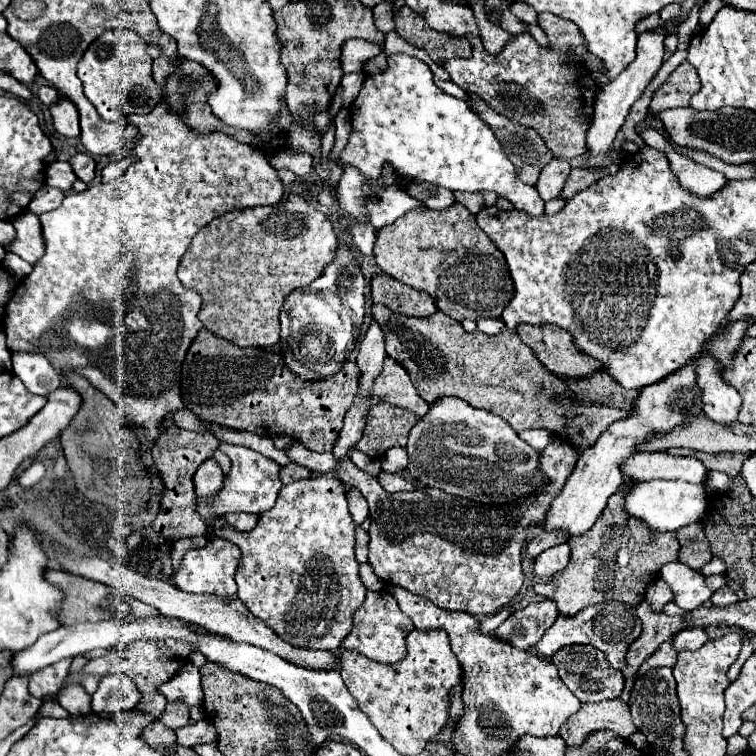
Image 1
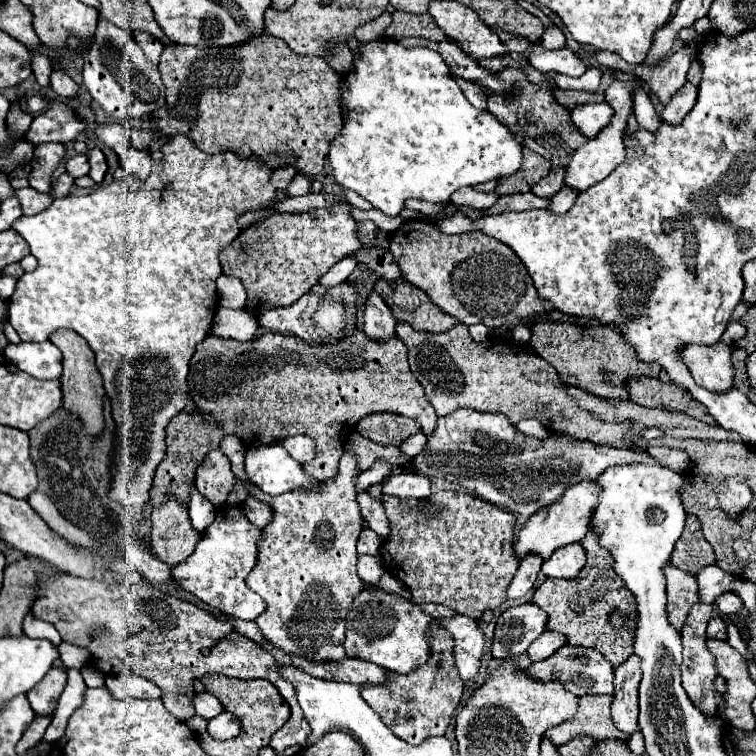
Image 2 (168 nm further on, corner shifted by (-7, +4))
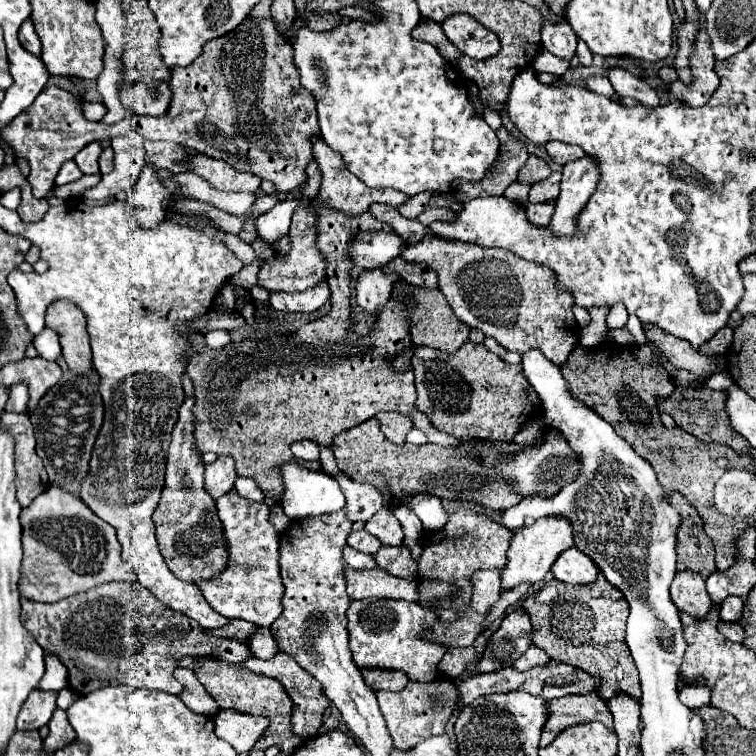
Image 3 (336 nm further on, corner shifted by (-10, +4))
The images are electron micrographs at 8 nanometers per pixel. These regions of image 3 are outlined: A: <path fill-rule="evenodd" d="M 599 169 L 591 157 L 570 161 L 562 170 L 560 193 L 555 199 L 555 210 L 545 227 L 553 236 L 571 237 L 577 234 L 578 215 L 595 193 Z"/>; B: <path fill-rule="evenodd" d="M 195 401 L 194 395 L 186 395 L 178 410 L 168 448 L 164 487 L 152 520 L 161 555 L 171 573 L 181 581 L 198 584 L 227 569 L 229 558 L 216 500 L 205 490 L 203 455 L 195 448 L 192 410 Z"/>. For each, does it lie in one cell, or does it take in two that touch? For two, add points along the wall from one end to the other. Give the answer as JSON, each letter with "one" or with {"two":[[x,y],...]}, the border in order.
{"A":"one","B":"one"}

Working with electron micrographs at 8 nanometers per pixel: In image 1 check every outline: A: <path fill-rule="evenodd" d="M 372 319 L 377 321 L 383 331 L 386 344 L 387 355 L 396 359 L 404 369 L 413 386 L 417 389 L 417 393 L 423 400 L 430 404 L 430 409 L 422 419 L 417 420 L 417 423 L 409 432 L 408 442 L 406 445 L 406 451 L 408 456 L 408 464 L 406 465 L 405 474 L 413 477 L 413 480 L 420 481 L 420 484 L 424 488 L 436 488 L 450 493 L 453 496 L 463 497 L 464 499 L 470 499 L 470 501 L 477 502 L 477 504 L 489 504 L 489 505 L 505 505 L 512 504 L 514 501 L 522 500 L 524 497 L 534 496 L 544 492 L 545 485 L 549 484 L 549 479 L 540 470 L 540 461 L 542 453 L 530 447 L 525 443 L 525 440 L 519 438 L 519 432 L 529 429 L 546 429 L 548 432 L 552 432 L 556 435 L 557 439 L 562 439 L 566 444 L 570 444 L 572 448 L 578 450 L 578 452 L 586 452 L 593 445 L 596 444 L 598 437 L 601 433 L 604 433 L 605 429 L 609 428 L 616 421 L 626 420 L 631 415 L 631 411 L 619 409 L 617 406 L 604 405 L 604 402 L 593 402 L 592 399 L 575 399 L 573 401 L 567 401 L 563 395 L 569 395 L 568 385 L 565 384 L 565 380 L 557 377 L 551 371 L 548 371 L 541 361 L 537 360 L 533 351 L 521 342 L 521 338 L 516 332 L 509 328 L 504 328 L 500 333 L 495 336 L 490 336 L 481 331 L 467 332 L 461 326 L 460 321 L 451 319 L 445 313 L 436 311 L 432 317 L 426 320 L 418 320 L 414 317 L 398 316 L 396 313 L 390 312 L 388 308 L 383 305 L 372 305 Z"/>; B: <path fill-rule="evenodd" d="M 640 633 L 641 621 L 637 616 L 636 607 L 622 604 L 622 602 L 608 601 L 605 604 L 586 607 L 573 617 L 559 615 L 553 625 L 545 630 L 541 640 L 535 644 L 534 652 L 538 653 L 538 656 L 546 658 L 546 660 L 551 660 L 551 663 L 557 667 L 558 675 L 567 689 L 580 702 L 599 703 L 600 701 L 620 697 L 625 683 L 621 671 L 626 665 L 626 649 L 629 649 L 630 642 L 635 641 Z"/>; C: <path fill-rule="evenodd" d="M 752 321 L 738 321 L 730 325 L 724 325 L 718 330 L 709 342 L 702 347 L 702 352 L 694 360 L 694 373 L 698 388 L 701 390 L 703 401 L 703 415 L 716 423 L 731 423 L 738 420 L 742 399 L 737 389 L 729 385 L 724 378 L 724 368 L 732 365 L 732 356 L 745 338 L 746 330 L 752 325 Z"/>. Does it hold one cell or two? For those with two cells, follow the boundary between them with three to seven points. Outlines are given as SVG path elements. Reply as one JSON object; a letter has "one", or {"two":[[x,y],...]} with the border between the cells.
{"A":{"two":[[430,404],[443,396],[456,396],[477,408],[486,409],[502,417],[518,433]]},"B":{"two":[[550,659],[565,645],[588,644],[598,648],[602,652],[604,659],[620,672]]},"C":{"two":[[703,351],[708,349],[724,367]]}}

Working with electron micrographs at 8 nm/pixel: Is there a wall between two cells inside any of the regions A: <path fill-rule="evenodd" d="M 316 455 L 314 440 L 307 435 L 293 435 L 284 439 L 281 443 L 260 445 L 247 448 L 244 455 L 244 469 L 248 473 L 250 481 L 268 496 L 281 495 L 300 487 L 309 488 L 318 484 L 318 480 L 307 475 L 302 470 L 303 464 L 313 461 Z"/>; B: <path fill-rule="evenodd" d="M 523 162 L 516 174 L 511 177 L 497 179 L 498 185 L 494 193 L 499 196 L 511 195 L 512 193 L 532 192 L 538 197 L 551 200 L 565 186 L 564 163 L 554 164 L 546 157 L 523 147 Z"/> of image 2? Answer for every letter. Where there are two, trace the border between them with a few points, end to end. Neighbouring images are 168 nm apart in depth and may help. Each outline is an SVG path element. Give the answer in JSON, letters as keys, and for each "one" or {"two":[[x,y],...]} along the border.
{"A":{"two":[[281,443],[281,446],[302,464]]},"B":{"two":[[554,164],[543,177],[531,190]]}}

